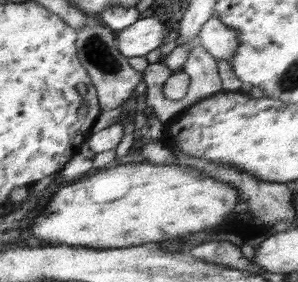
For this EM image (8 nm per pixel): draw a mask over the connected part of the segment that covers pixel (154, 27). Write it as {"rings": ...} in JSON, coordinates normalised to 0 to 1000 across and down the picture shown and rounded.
{"rings":[[[487,60],[399,113],[399,181],[419,202],[473,202],[547,152],[554,89],[534,67]]]}

